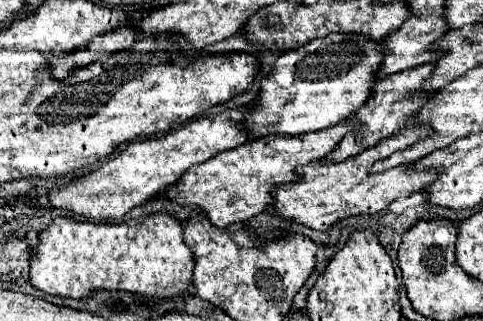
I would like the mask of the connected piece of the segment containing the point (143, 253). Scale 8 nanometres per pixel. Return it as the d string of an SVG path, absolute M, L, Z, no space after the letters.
M154 214L140 220L130 220L128 224L84 224L70 218L56 218L44 232L38 234L38 246L32 250L30 258L30 284L52 296L66 296L84 300L100 290L110 292L132 292L136 302L154 304L158 300L172 300L188 292L192 284L194 254L182 240L182 226L176 218L168 214Z

